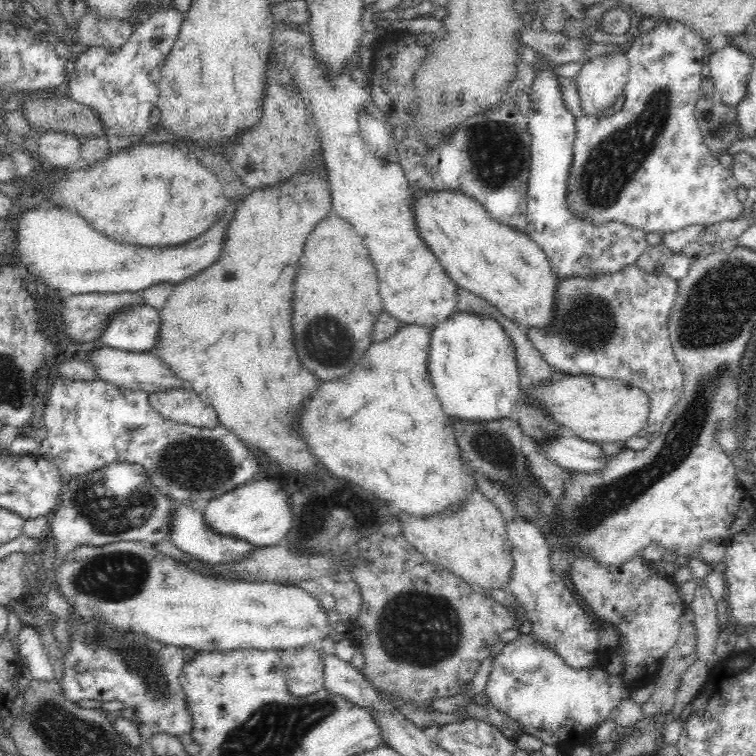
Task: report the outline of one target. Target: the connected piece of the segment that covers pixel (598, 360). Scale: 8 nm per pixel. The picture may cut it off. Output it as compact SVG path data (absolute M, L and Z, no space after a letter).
M636 265L600 276L558 277L552 302L552 323L546 329L525 330L526 336L542 359L560 373L616 379L644 391L648 397L648 416L644 427L650 437L655 437L683 397L685 389L686 374L674 354L669 335L670 311L676 302L678 289L678 281L665 273L646 273Z

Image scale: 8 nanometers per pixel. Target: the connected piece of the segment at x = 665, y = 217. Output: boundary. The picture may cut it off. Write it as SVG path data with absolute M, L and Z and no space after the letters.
M658 19L652 32L642 32L625 48L629 78L623 92L626 97L624 108L609 118L583 115L575 119L576 134L566 184L566 205L576 219L588 221L594 227L620 222L642 230L644 234L663 235L689 226L706 228L710 224L734 220L743 211L737 197L739 185L736 178L706 146L693 114L702 97L702 59L708 44L688 28L681 21Z

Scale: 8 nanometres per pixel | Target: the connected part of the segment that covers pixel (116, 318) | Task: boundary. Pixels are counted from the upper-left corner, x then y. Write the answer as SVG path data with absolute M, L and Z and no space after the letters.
M140 302L116 311L98 334L102 344L118 350L146 353L156 346L159 310Z

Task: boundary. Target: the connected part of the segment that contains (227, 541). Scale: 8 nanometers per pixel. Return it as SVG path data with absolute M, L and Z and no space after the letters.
M176 505L171 515L171 528L169 529L170 543L182 553L190 555L198 561L209 564L222 564L222 562L238 562L242 558L255 552L252 544L246 543L246 540L228 537L224 534L218 534L208 527L203 512L199 512L191 505Z

